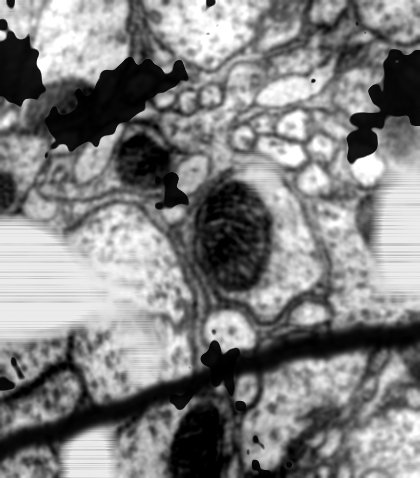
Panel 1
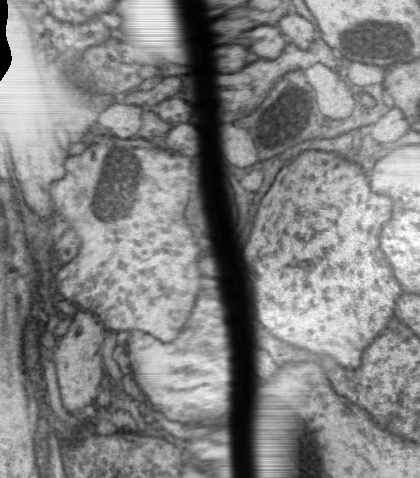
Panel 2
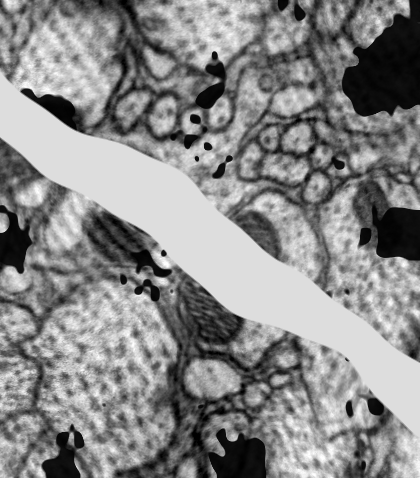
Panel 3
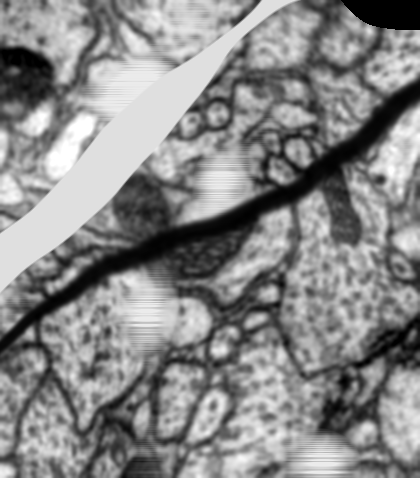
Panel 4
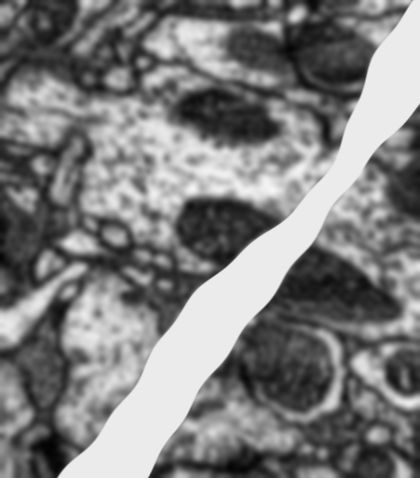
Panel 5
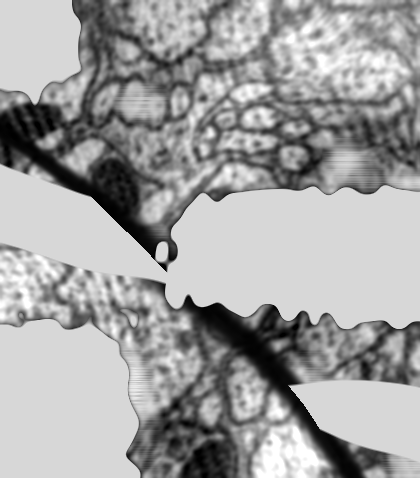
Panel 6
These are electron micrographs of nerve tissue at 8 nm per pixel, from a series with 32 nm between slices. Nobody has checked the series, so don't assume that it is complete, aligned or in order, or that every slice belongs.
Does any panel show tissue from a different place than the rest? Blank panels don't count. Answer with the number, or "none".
5

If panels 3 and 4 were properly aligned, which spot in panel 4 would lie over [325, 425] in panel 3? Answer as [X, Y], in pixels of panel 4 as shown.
[303, 365]

